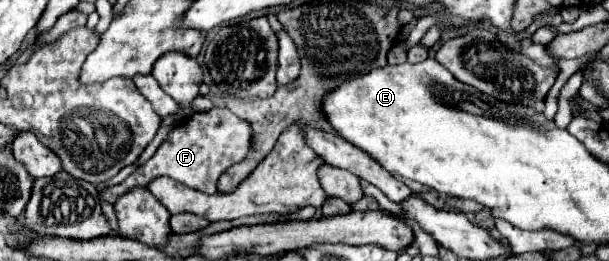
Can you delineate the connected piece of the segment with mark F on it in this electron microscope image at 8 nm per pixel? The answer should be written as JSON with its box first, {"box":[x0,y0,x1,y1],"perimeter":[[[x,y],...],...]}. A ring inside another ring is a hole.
{"box":[100,108,252,204],"perimeter":[[[212,108],[210,112],[192,114],[190,118],[182,120],[172,128],[172,132],[166,136],[156,154],[146,164],[136,168],[136,172],[130,174],[122,184],[100,192],[100,200],[114,204],[120,194],[126,194],[136,186],[148,188],[148,182],[152,182],[152,178],[158,176],[170,176],[204,194],[214,194],[218,176],[248,154],[250,140],[252,140],[250,124],[234,116],[228,108]]]}

